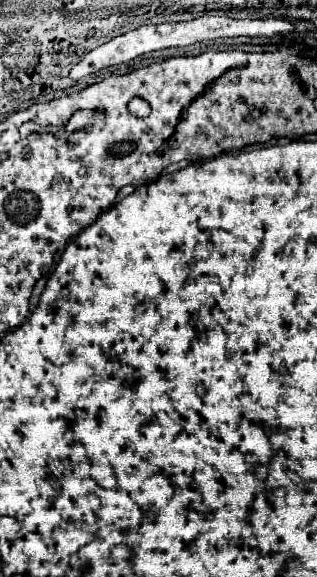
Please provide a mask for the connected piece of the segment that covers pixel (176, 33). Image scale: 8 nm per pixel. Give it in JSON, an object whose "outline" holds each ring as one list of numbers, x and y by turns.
{"outline":[[202,16,190,22,174,22,174,24,156,24,156,26,140,26,132,32,126,32,122,36,112,38,110,42,90,50,72,70,70,70,70,78,72,80,80,80,88,74,94,74,102,68,108,66,116,66,116,64,124,64,130,62,136,56,154,52,154,50,162,50,162,48,184,47,192,44,208,42,208,40,216,40,216,38,226,38,226,36,274,36,280,32,290,32,294,30,294,26,288,20,282,18,258,18,258,20,236,20,236,18,228,18,228,16]]}

